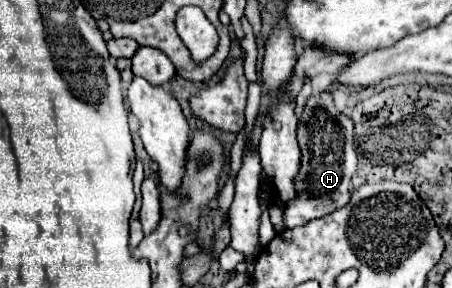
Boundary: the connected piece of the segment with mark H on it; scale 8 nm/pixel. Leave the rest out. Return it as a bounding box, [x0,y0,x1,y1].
[284,98,356,228]

